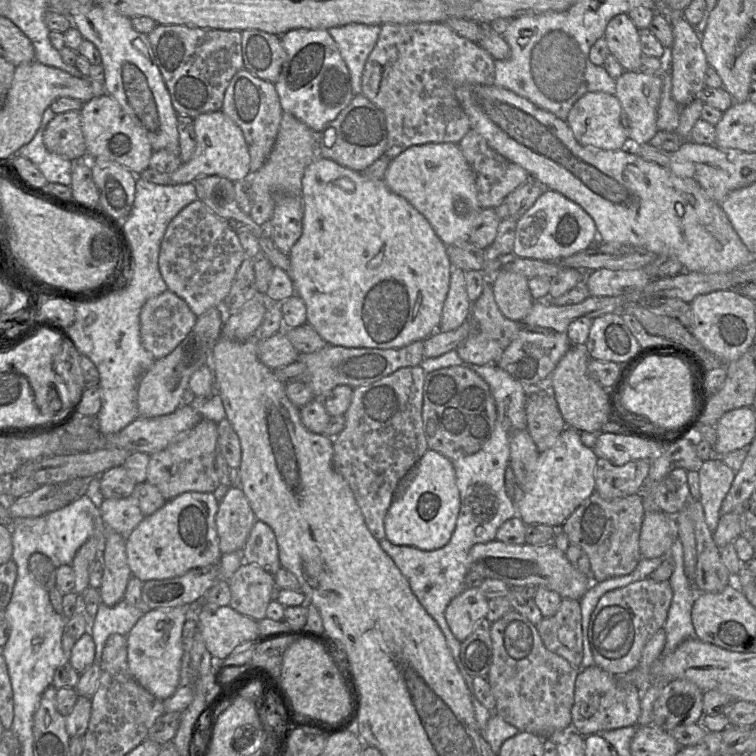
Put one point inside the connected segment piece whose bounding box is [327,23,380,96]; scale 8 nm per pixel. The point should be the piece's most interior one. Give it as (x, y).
(355, 41)

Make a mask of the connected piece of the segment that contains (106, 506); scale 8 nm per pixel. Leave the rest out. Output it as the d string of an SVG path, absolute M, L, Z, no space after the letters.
M131 496L124 499L104 499L99 511L109 531L123 536L127 536L145 518L137 500Z

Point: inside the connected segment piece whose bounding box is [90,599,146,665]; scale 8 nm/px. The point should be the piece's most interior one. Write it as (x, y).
(119, 619)

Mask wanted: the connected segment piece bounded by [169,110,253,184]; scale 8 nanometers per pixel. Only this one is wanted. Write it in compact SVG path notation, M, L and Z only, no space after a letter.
M222 110L202 113L193 118L196 146L190 160L170 175L171 184L193 182L198 177L218 175L233 182L242 180L250 172L250 154L240 127Z

